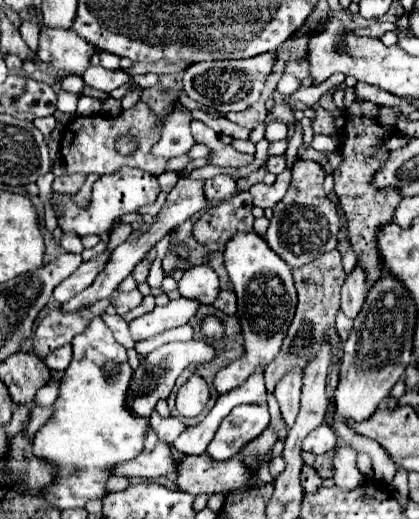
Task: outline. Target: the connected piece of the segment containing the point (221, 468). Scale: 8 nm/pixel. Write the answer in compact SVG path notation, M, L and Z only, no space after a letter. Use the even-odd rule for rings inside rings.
M206 454L200 456L184 456L178 462L178 478L176 478L176 486L182 492L188 494L228 494L240 488L252 488L252 476L248 476L248 468L244 468L244 462L230 458L226 462L214 462L210 460Z

